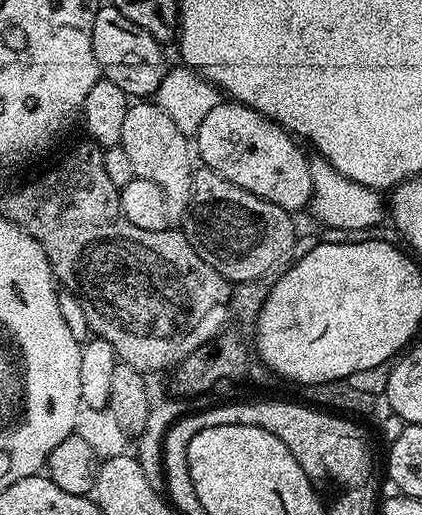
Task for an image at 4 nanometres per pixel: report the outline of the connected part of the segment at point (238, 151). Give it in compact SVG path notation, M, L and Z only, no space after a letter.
M220 100L213 108L213 112L209 112L205 120L201 120L201 128L193 136L198 161L200 158L203 161L200 163L206 169L217 172L225 180L237 184L237 188L245 188L245 192L253 192L253 196L261 196L261 200L269 200L269 204L277 204L277 208L288 212L306 211L311 205L313 192L311 158L308 151L303 151L298 145L302 146L279 123L264 117L251 106L234 100Z

